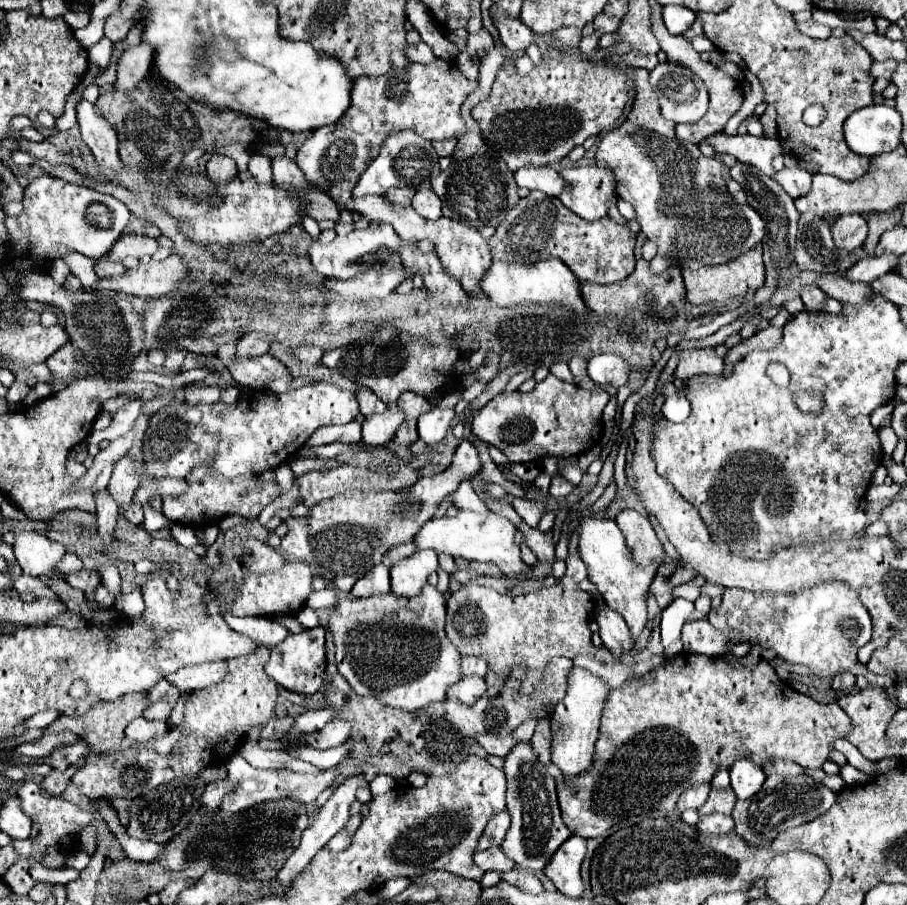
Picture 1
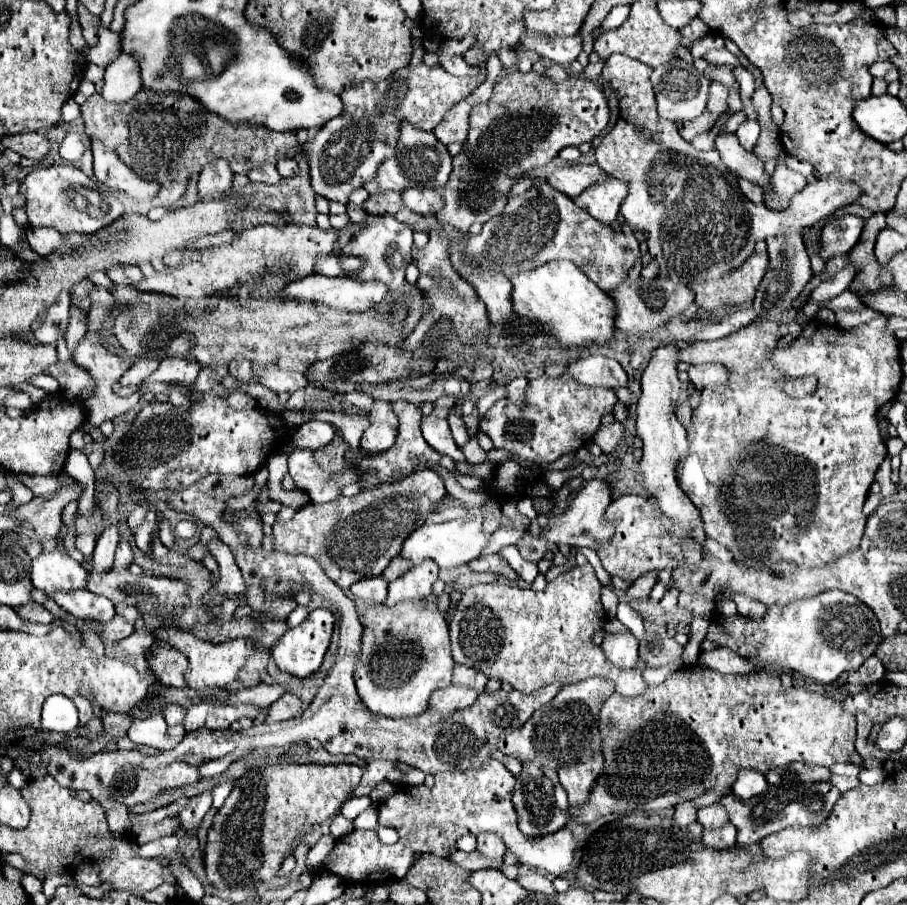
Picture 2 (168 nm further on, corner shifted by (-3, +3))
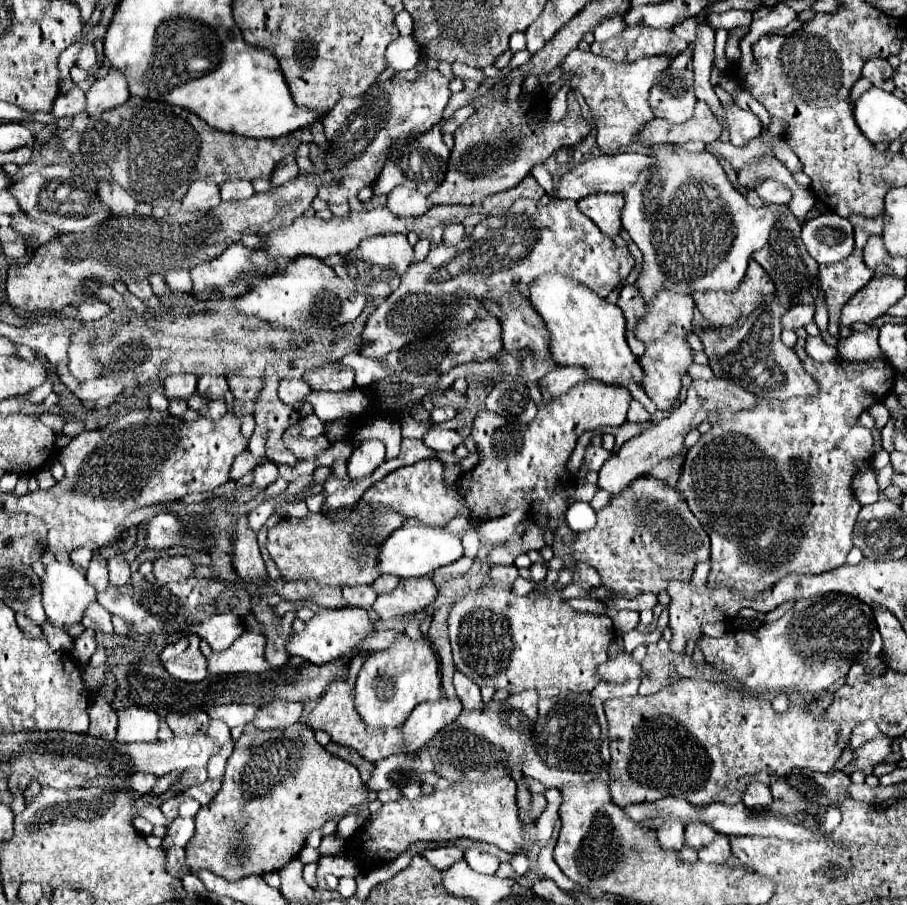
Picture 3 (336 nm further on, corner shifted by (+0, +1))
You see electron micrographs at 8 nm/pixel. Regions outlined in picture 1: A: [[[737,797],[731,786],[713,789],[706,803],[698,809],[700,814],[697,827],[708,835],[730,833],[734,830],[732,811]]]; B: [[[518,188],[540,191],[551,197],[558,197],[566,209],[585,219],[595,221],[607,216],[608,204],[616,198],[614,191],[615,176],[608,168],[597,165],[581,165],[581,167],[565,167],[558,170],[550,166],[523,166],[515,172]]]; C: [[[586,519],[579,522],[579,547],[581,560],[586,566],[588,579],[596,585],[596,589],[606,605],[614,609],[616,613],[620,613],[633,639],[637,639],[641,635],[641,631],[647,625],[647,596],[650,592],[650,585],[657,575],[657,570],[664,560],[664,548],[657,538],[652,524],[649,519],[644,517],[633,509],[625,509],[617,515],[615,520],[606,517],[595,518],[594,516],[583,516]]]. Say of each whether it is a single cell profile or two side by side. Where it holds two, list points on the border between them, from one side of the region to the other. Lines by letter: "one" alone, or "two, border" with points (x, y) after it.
A: two, border (731, 814), (711, 811), (700, 816)
B: two, border (558, 170), (557, 172), (563, 180), (563, 188), (558, 196)
C: two, border (615, 520), (624, 536), (626, 546), (640, 562), (661, 561)

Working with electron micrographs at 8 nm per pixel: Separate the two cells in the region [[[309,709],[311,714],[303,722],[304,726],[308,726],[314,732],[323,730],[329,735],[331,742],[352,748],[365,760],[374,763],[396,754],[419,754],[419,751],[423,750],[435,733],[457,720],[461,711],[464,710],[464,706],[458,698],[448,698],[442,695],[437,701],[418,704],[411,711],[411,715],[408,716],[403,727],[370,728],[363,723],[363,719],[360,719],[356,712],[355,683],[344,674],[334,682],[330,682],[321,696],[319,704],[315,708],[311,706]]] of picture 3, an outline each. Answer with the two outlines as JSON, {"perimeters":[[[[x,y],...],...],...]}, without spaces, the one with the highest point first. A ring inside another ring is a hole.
{"perimeters":[[[[341,675],[339,679],[330,682],[325,689],[325,693],[321,696],[319,704],[313,708],[309,708],[311,714],[309,718],[303,722],[304,726],[308,726],[314,732],[323,730],[329,735],[331,742],[352,748],[357,751],[365,760],[369,762],[378,762],[389,756],[396,754],[419,754],[419,751],[410,751],[404,745],[404,735],[402,727],[380,727],[370,728],[360,719],[355,708],[355,683],[351,682],[347,675]]],[[[442,695],[434,702],[418,704],[403,724],[404,745],[410,751],[421,751],[435,733],[457,720],[464,706],[458,698]]]]}

